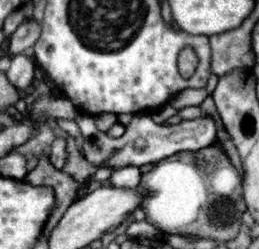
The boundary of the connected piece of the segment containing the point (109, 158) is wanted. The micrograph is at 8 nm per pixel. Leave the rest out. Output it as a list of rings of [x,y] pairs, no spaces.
[[[80,113],[76,117],[76,123],[82,129],[84,135],[84,157],[86,161],[90,161],[96,167],[126,167],[126,165],[146,165],[146,163],[158,163],[174,153],[180,151],[198,151],[204,149],[212,143],[216,143],[216,125],[214,119],[208,115],[202,115],[198,119],[186,119],[180,121],[178,125],[158,125],[150,119],[150,115],[146,113],[138,113],[132,117],[132,121],[126,127],[126,133],[118,139],[108,137],[106,133],[98,131],[94,125],[94,117],[88,113]]]

